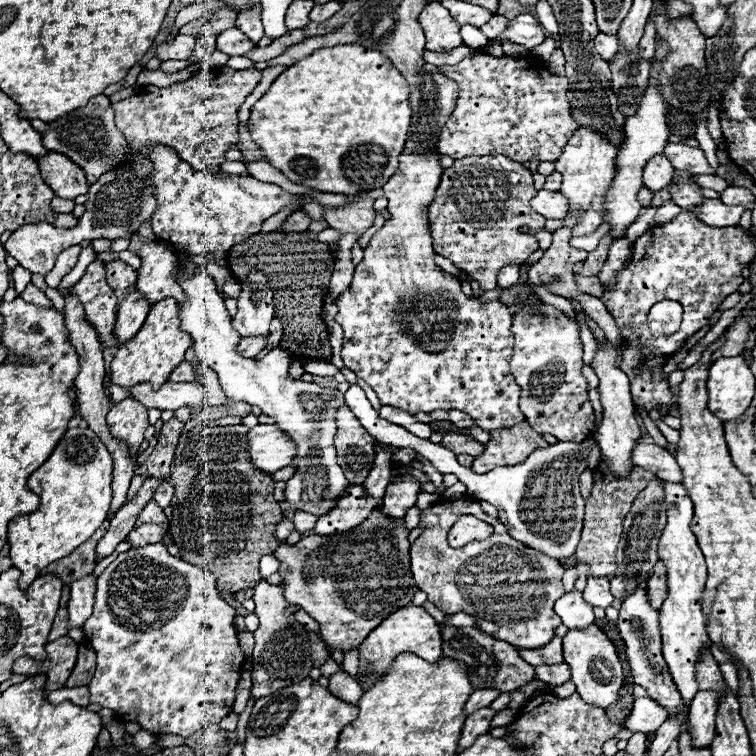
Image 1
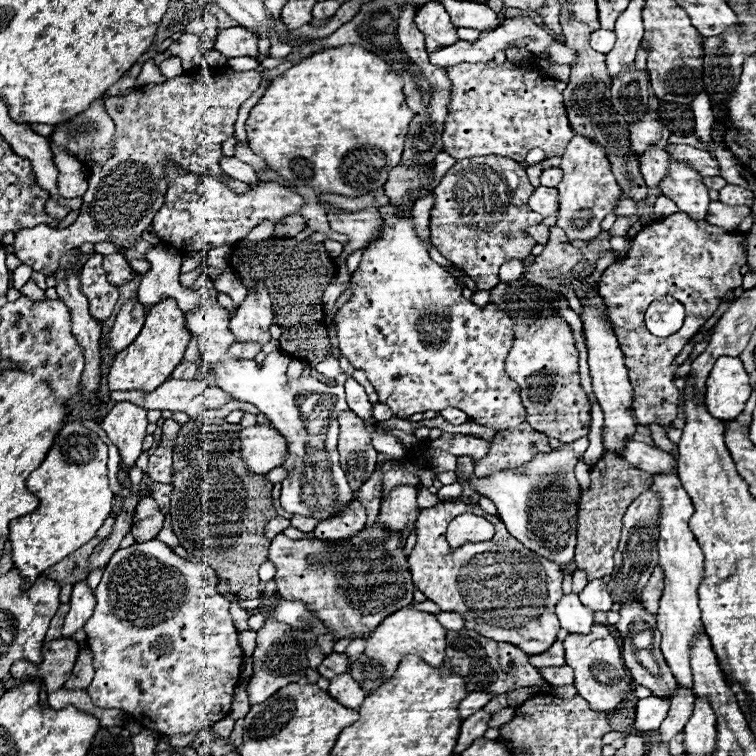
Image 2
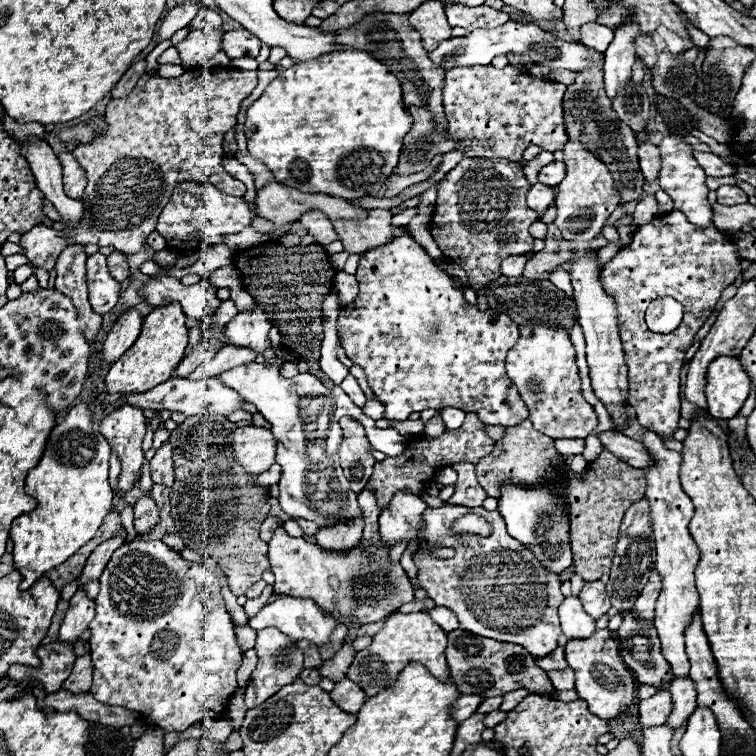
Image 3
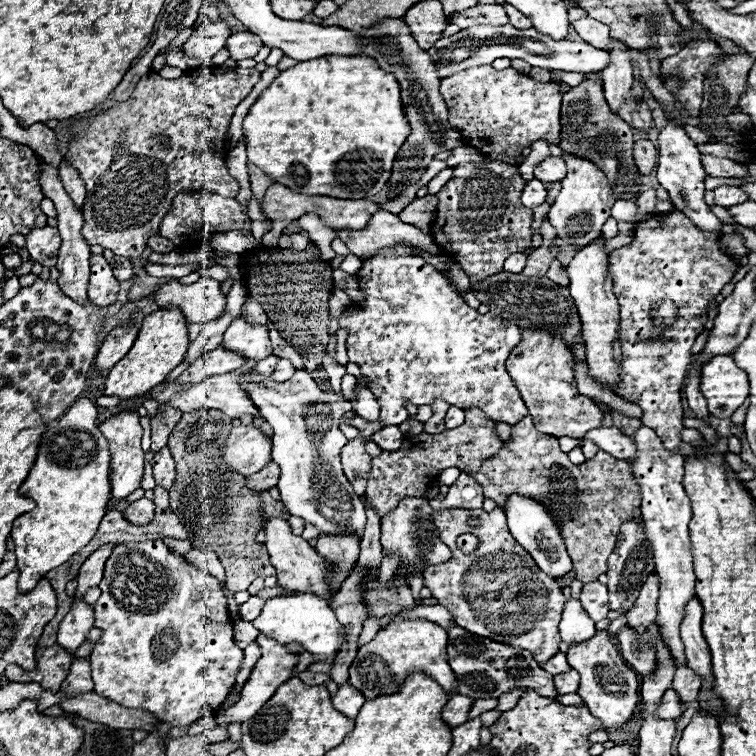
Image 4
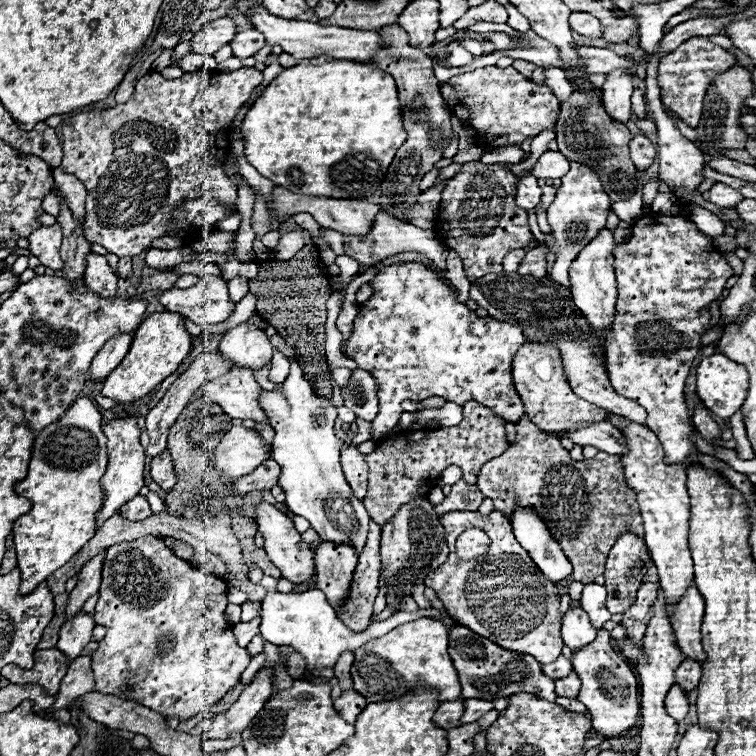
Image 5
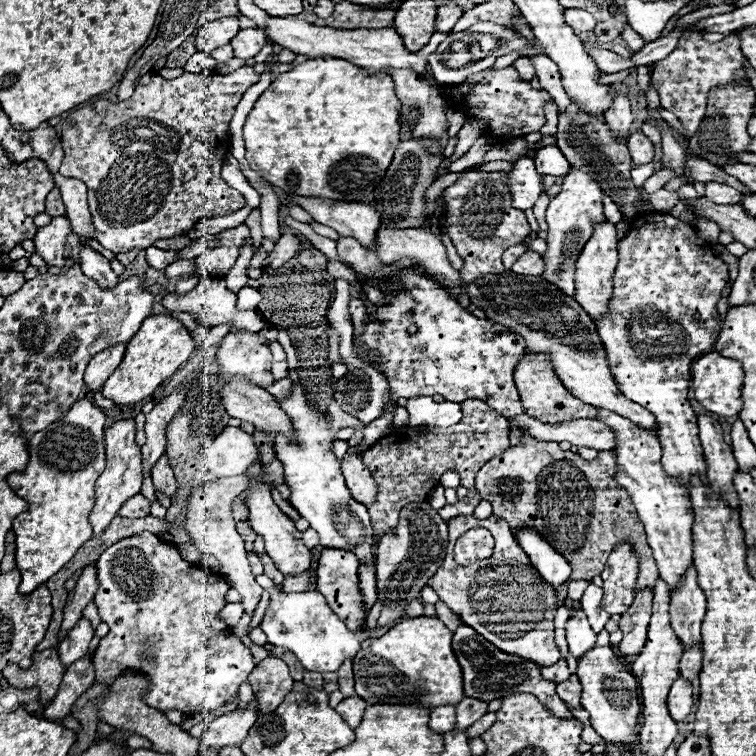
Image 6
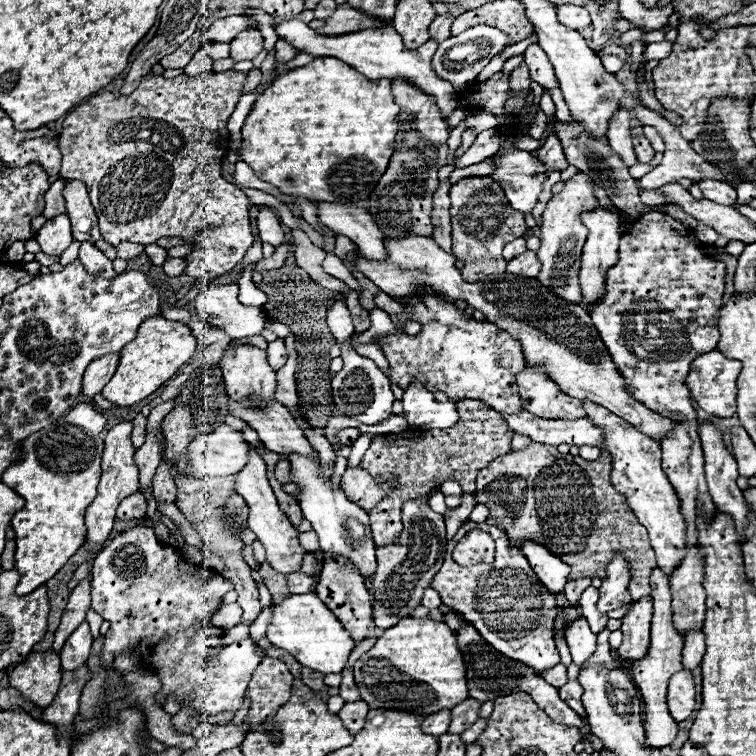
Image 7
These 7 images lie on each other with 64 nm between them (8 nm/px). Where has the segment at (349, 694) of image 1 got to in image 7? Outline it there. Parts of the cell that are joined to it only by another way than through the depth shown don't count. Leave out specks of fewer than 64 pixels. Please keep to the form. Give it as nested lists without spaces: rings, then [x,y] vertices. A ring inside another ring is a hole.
[[[356,700],[356,702],[346,702],[342,706],[342,710],[338,712],[338,716],[342,718],[342,722],[348,728],[348,732],[350,734],[356,734],[358,730],[362,730],[368,710],[370,710],[370,706],[366,706],[366,702]]]

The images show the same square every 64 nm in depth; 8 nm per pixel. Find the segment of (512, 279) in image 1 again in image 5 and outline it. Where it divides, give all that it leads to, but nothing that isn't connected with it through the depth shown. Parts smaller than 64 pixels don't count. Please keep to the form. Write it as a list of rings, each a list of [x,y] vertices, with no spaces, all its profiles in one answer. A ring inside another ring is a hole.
[[[512,250],[510,254],[506,254],[504,256],[504,264],[502,264],[504,270],[506,272],[516,272],[520,268],[524,256],[526,256],[526,250]]]

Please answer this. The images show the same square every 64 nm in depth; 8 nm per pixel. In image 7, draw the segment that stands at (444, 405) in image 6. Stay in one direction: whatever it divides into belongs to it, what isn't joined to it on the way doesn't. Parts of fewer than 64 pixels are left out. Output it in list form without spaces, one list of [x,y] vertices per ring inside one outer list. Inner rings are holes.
[[[416,384],[408,386],[402,398],[406,420],[410,426],[422,426],[422,428],[450,428],[458,422],[458,410],[456,402],[446,400],[438,402],[434,400],[432,392],[426,392],[422,388],[416,388]]]

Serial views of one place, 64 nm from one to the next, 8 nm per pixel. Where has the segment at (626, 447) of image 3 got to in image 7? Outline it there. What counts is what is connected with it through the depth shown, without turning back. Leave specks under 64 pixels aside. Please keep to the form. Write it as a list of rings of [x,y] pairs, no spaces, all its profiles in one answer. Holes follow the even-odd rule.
[[[522,410],[518,414],[504,414],[504,420],[514,432],[530,436],[532,442],[542,442],[552,446],[566,442],[570,446],[596,446],[596,448],[602,448],[604,442],[604,432],[588,418],[542,420]]]

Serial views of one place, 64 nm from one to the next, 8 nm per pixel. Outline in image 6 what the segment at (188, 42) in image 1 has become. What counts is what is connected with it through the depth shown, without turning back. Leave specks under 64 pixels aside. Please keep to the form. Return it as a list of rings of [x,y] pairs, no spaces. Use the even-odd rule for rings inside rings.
[[[226,16],[204,24],[196,34],[196,50],[212,52],[224,44],[230,44],[234,34],[238,34],[240,24],[236,16]]]

